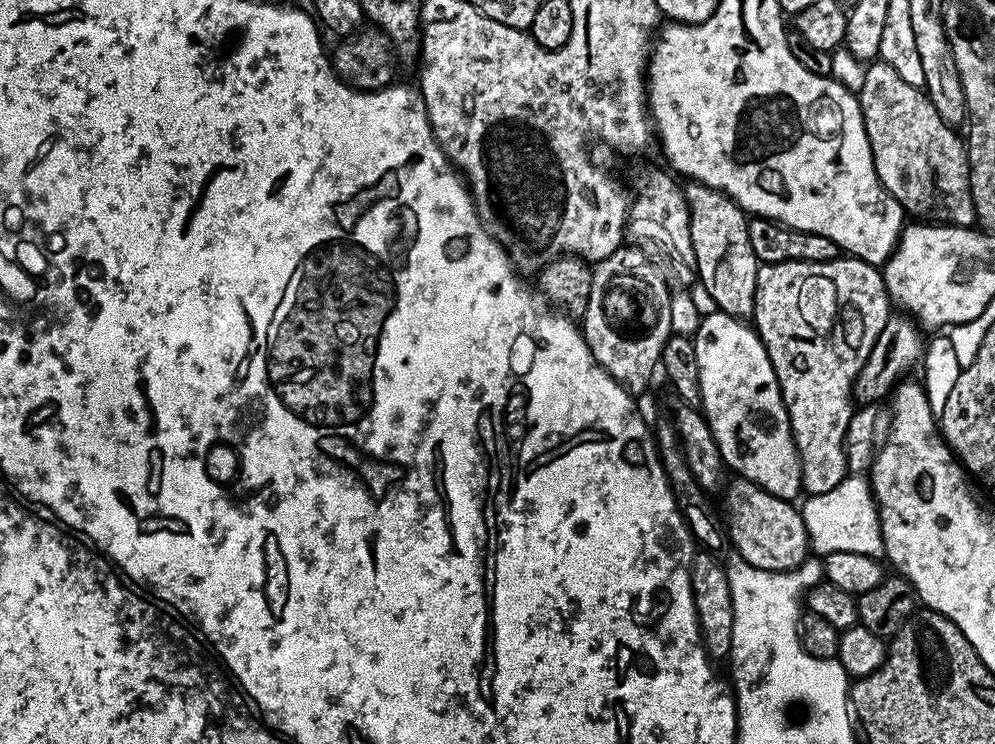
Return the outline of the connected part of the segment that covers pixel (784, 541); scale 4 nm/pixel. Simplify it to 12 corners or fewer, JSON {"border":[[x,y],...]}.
{"border":[[744,476],[727,481],[731,547],[759,570],[810,556],[804,513]]}

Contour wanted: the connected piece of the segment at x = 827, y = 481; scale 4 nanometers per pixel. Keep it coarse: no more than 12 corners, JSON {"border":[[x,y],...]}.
{"border":[[865,260],[761,264],[808,496],[849,475],[852,384],[890,301]]}

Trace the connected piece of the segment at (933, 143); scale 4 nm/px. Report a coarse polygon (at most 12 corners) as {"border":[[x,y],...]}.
{"border":[[885,60],[858,93],[882,186],[912,218],[976,224],[968,149]]}

